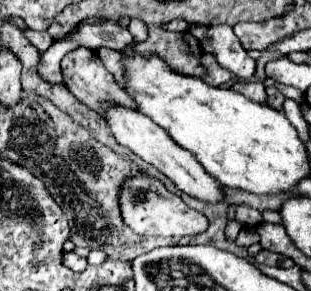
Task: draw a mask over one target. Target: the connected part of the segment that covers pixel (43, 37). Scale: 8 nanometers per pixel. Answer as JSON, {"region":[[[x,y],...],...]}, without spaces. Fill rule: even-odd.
{"region":[[[24,30],[24,36],[30,40],[30,44],[34,44],[40,52],[46,52],[52,44],[54,44],[54,38],[48,34],[48,32],[36,32],[36,30]]]}

